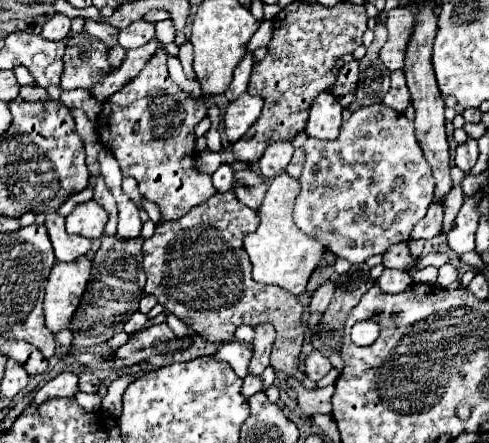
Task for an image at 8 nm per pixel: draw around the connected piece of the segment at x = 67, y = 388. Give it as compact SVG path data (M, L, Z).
M61 372L53 380L49 380L43 388L37 390L37 394L33 398L33 406L37 406L37 402L43 402L53 396L75 396L77 392L79 392L77 376L71 372Z

